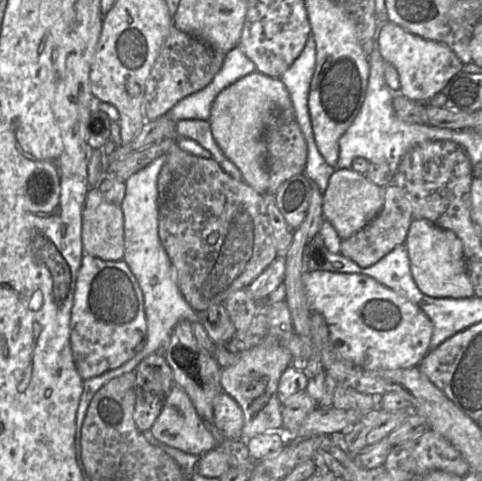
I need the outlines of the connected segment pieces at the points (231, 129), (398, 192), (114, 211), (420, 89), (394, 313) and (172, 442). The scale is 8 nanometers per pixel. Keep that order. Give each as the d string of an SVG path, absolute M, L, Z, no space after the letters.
M254 71L218 93L208 119L213 138L223 154L240 170L243 181L260 194L266 194L269 183L264 132L273 109L294 110L287 88L280 78Z
M388 185L385 187L384 203L380 213L354 235L342 240L339 254L354 261L360 267L372 266L395 247L404 244L413 218L411 205L402 190L396 185Z
M97 187L87 192L82 212L84 254L103 260L124 256L124 218L121 206L108 201Z
M389 20L381 27L377 42L379 51L384 60L393 65L399 74L399 93L414 101L428 102L435 94L441 91L456 74L462 71L464 65L446 44L422 38Z
M326 271L304 275L309 306L320 314L328 327L329 342L341 358L366 370L407 369L418 366L429 352L433 326L430 319L413 303L362 274L340 274Z
M177 385L172 387L150 431L153 436L163 444L188 454L202 456L208 451L216 448L213 435L200 419L188 394Z

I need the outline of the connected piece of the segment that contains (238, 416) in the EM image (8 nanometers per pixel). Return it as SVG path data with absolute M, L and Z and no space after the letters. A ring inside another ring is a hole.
M224 392L214 399L214 424L220 433L231 440L241 440L244 416L238 403Z

